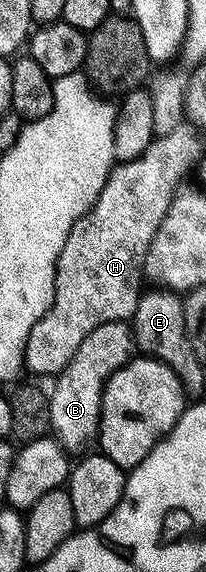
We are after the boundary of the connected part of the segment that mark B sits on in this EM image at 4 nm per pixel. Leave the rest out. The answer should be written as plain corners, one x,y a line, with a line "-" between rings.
111,321
107,325
99,325
83,337
83,345
75,349
75,357
71,357
69,364
61,370
61,374
52,380
53,389
48,392
50,403
50,428
58,443
65,448
66,452
81,453
85,447
97,438
99,421
101,420
101,402
103,401
103,389
107,381
118,371
123,364
128,363
134,354
135,344
133,341
133,328
128,322
120,323

